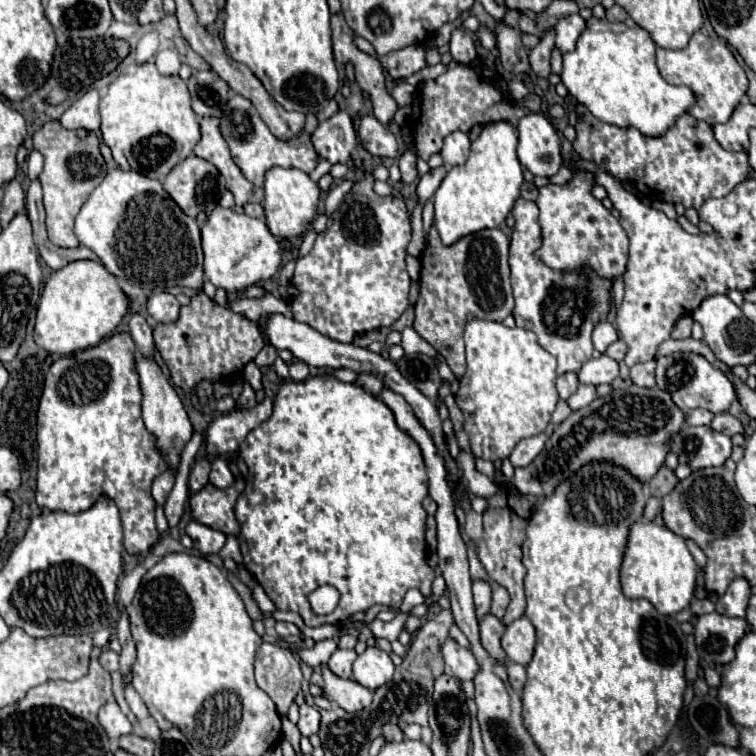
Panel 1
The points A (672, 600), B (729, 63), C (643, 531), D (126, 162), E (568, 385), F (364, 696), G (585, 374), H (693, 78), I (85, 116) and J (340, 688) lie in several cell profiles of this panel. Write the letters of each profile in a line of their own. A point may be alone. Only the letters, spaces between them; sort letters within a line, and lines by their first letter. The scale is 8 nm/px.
A C
B H
D
E
F J
G
I

